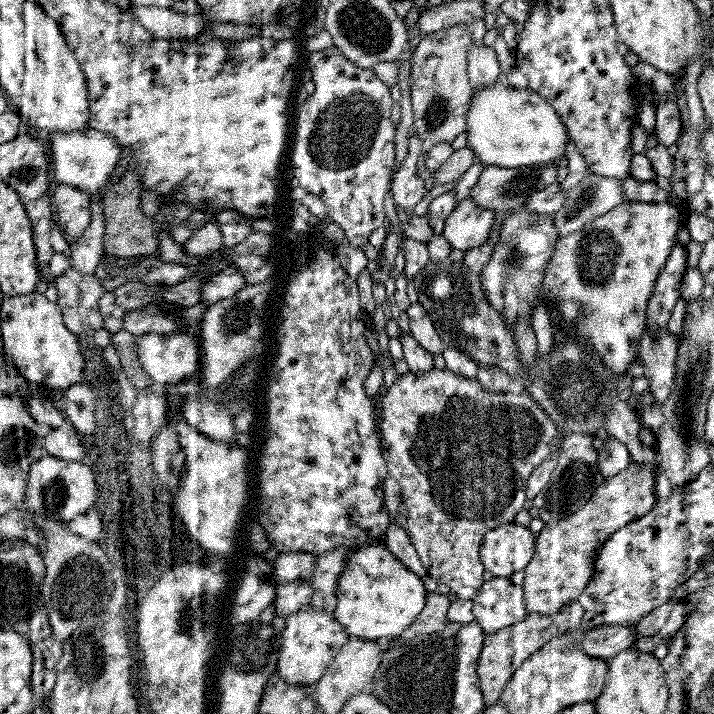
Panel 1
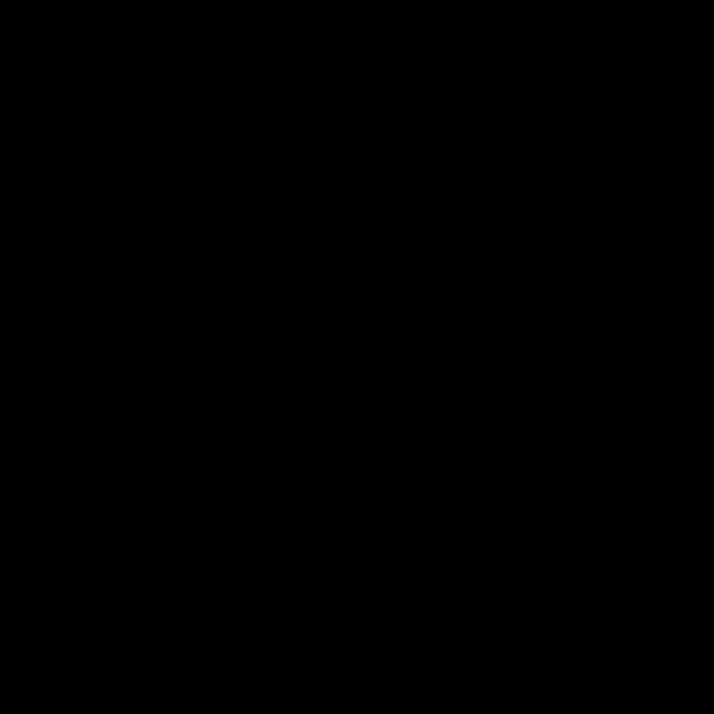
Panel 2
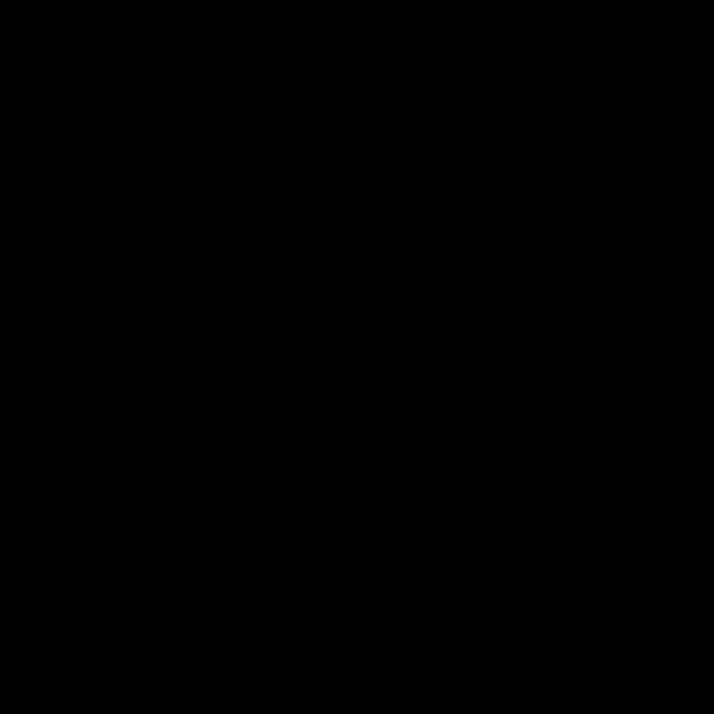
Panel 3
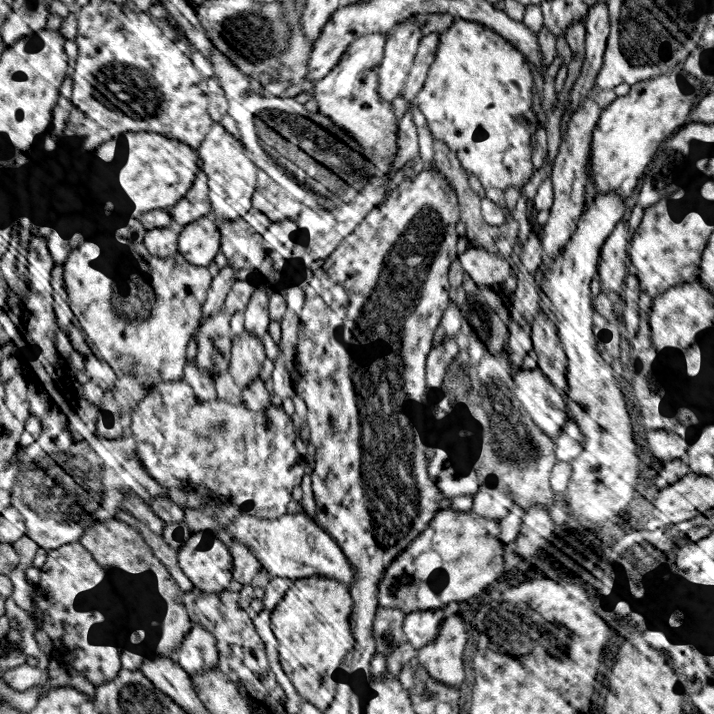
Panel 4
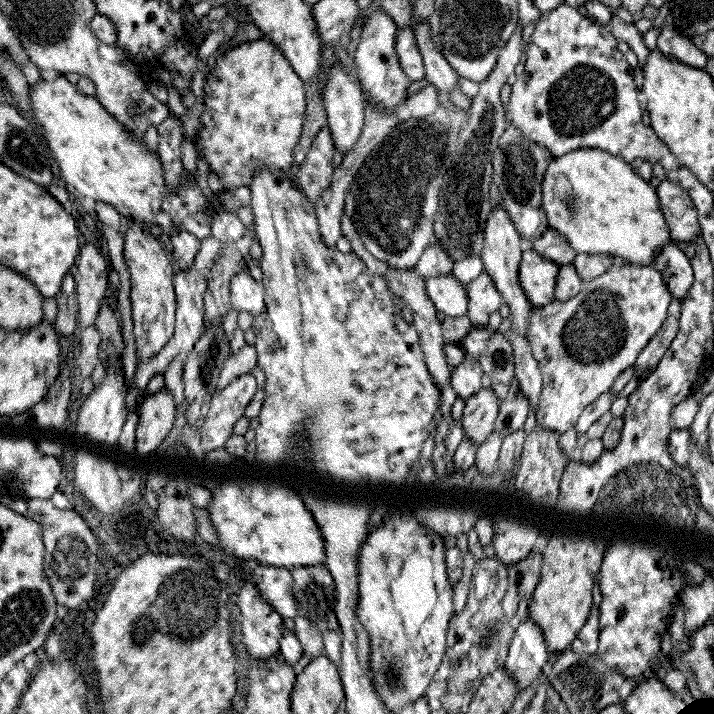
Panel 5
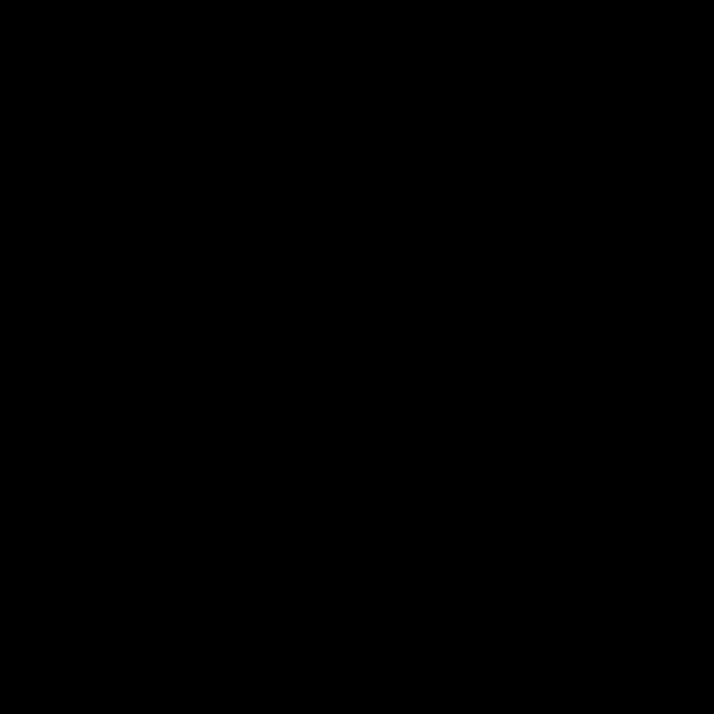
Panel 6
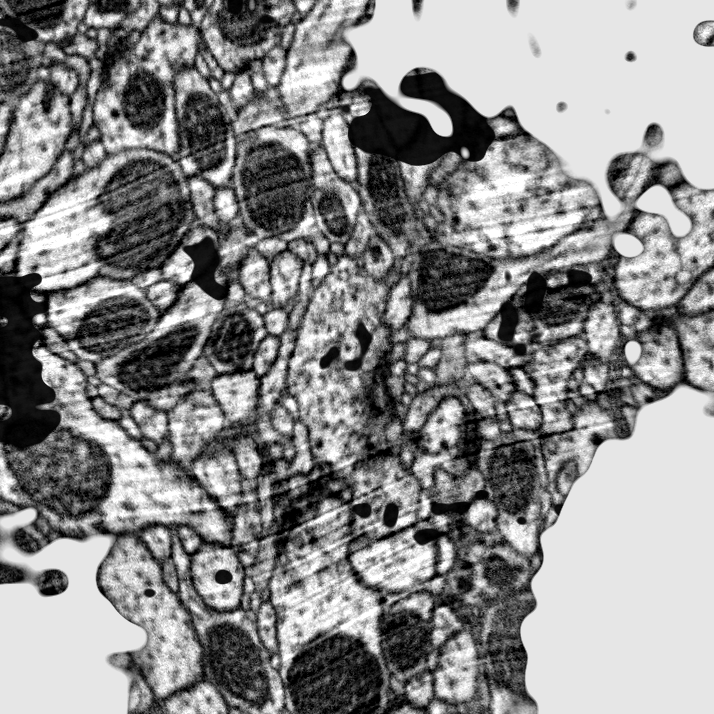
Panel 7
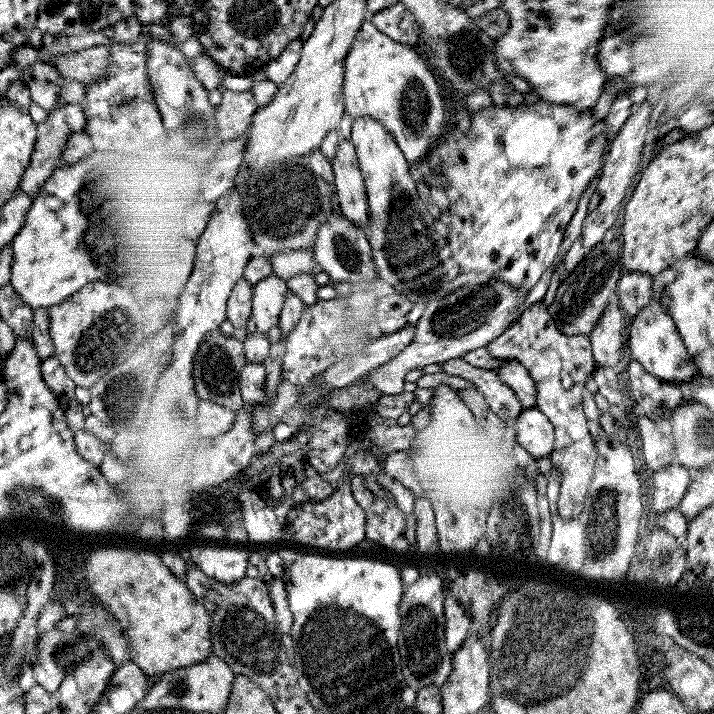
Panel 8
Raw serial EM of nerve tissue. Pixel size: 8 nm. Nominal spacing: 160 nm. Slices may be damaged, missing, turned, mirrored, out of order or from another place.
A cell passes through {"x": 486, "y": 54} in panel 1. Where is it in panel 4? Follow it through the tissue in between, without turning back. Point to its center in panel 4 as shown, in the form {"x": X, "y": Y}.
{"x": 231, "y": 177}

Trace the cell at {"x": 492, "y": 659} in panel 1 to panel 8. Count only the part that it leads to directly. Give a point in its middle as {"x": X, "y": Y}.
{"x": 249, "y": 713}

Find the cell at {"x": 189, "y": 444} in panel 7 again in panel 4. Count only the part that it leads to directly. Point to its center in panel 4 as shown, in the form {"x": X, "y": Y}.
{"x": 213, "y": 349}

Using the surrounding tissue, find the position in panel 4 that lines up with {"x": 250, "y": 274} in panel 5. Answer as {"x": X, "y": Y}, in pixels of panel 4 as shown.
{"x": 464, "y": 250}

